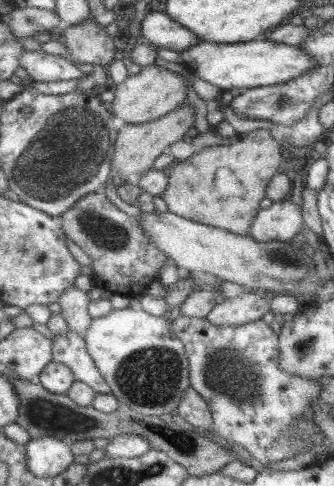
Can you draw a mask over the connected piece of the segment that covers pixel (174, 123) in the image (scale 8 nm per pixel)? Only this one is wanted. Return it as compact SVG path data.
M185 102L176 111L169 113L159 120L145 124L125 124L118 134L117 152L113 158L113 173L118 173L124 183L135 181L139 176L153 169L153 162L169 150L174 142L183 140L187 130L195 124L195 108Z

